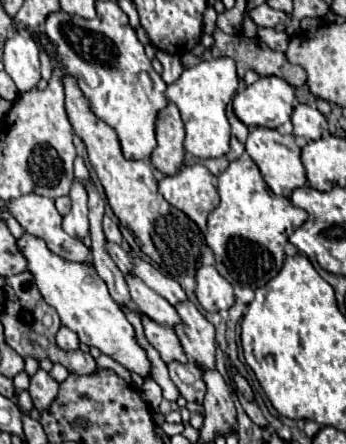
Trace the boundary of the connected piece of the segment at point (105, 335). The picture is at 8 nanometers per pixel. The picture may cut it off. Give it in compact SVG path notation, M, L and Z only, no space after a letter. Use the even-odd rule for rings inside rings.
M27 232L17 238L17 248L27 260L27 272L33 274L45 302L57 310L63 326L71 328L83 344L97 346L103 354L115 358L127 370L137 372L139 376L147 376L151 372L151 364L147 360L145 350L139 348L139 344L135 342L133 326L127 322L121 306L109 296L105 282L97 276L93 266L77 264L57 256L47 248L45 240Z

